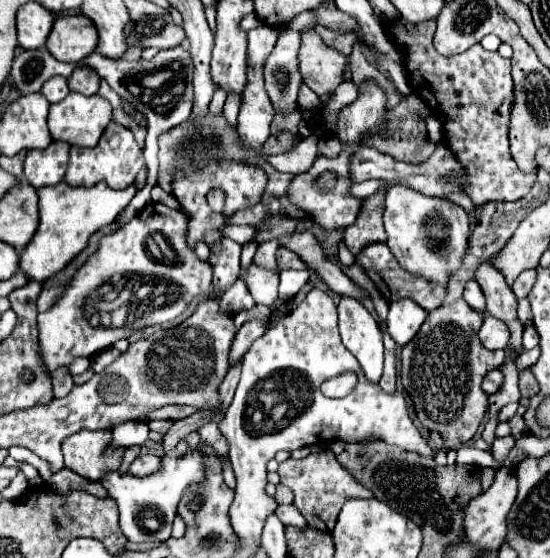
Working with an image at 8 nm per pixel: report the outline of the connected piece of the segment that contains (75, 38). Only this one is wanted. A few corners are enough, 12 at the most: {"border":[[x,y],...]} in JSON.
{"border":[[60,16],[46,40],[56,60],[80,62],[98,46],[90,18]]}

